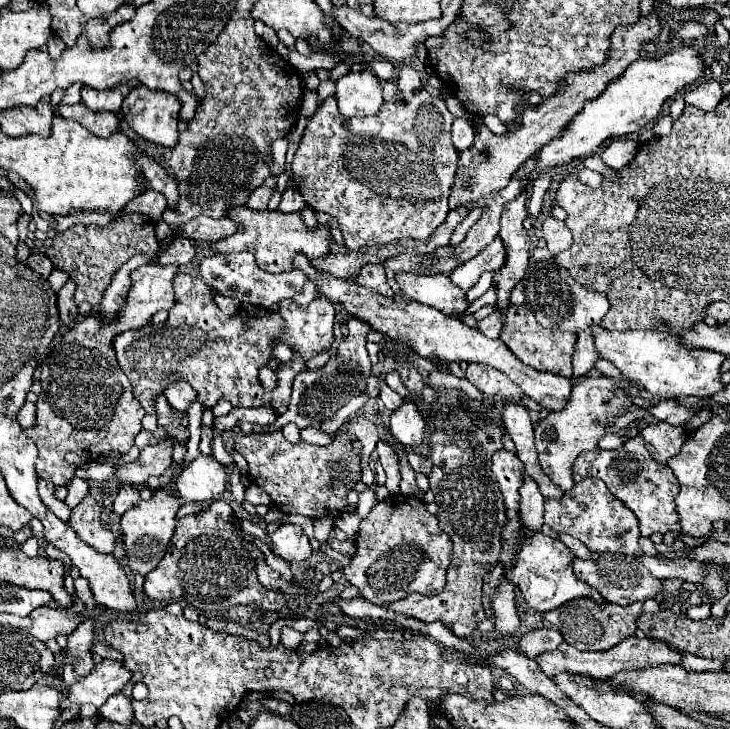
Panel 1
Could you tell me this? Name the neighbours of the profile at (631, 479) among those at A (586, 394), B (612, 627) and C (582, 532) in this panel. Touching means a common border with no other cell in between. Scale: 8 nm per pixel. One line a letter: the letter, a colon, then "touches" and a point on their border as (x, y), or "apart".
A: touches (579, 455)
B: apart
C: touches (619, 500)

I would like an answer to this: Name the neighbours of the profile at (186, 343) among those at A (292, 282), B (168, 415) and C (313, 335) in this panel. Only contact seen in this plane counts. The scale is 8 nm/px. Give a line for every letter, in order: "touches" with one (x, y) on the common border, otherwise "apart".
A: touches (205, 282)
B: touches (155, 403)
C: touches (284, 325)

